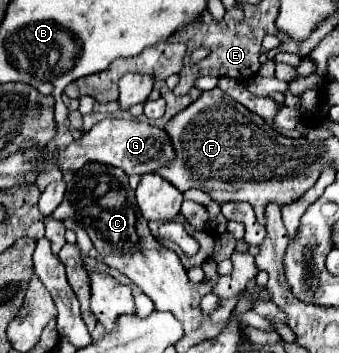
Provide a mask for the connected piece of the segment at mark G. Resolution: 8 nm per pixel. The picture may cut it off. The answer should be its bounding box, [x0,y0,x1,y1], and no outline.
[54,119,174,181]

